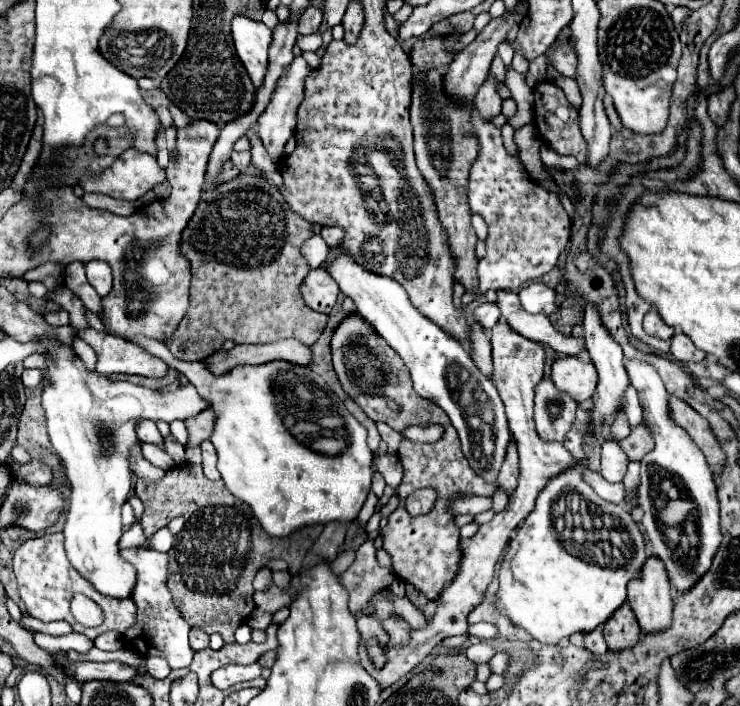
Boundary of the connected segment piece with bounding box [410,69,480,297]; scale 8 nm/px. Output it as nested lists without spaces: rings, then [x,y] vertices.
[[[414,71],[414,91],[412,91],[412,107],[410,107],[410,121],[414,127],[414,151],[416,151],[416,163],[420,167],[420,173],[424,175],[426,183],[430,185],[438,209],[438,217],[442,227],[448,233],[448,245],[454,255],[456,271],[454,281],[462,283],[466,293],[480,297],[478,291],[478,257],[474,253],[476,247],[476,235],[470,225],[470,207],[466,201],[468,191],[468,171],[470,163],[476,159],[478,143],[474,137],[474,131],[468,123],[470,119],[470,105],[456,107],[442,91],[442,73],[440,71]]]

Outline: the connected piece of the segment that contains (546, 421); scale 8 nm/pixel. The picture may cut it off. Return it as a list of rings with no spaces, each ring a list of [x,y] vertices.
[[[550,377],[542,379],[536,387],[536,431],[544,441],[558,441],[562,443],[570,427],[574,425],[578,403],[564,391],[556,389]]]

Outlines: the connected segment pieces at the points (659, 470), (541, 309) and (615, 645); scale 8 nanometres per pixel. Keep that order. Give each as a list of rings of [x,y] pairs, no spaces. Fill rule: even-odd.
[[[626,361],[626,371],[630,377],[630,385],[638,391],[638,399],[640,405],[644,409],[644,427],[646,431],[652,435],[654,439],[654,449],[644,455],[642,459],[642,471],[640,471],[640,507],[644,511],[640,525],[644,527],[652,553],[656,557],[660,557],[664,561],[664,567],[672,579],[672,587],[676,591],[686,591],[690,589],[696,579],[700,579],[700,575],[704,575],[712,563],[712,557],[720,545],[720,507],[718,507],[718,497],[716,497],[716,485],[714,485],[714,477],[712,471],[704,459],[704,453],[696,447],[696,443],[692,443],[692,439],[688,437],[688,431],[684,431],[678,423],[674,423],[672,415],[670,415],[670,407],[668,407],[668,391],[660,379],[660,375],[654,371],[652,365],[648,363],[640,363],[640,361]],[[676,485],[682,485],[682,489],[688,491],[690,499],[696,503],[698,509],[698,537],[700,537],[700,557],[698,561],[692,565],[692,569],[684,569],[676,559],[674,553],[670,551],[670,547],[664,543],[664,535],[658,527],[658,517],[656,517],[656,509],[652,503],[652,497],[660,497],[660,493],[668,493],[674,489],[680,489]]]
[[[538,281],[522,287],[518,297],[520,297],[520,305],[524,307],[524,311],[542,313],[542,315],[550,315],[550,313],[556,311],[554,299],[556,299],[557,305],[561,305],[566,298],[563,294],[557,294],[556,296],[554,289],[550,289],[544,283],[538,283]]]
[[[628,601],[612,613],[612,619],[604,623],[604,639],[610,651],[618,651],[624,647],[632,647],[640,637],[640,625],[636,623],[636,615],[628,607]]]

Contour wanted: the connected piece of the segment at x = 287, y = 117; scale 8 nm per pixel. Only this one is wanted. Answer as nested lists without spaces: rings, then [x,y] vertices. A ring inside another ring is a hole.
[[[302,56],[294,57],[290,67],[288,67],[286,77],[282,77],[276,83],[276,91],[272,95],[270,105],[266,107],[266,111],[258,119],[258,135],[260,135],[260,139],[264,143],[268,143],[268,153],[270,153],[274,163],[282,159],[284,145],[294,135],[294,129],[296,129],[296,109],[298,109],[298,105],[300,105],[300,101],[304,97],[304,77],[308,73],[310,73],[310,65],[304,61],[304,58]]]

